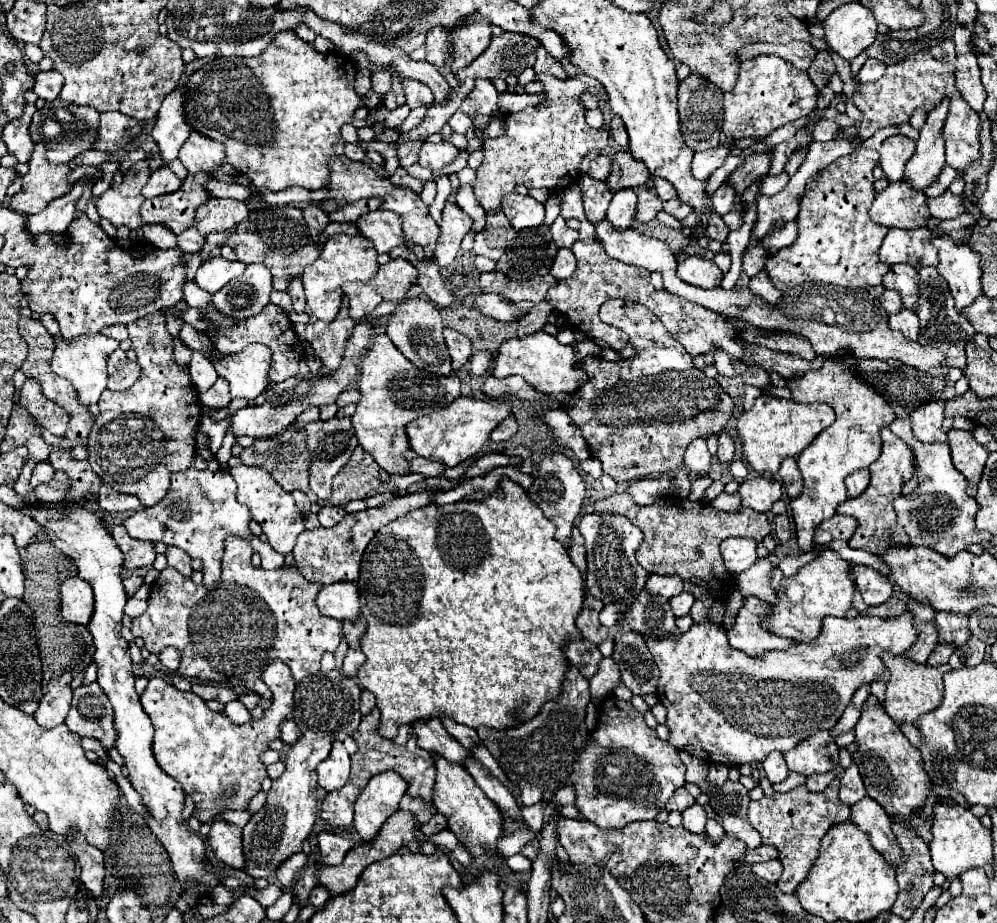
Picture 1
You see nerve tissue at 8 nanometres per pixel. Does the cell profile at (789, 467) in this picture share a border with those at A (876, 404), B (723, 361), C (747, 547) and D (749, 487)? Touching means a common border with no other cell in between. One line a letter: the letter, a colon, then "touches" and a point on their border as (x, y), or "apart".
A: touches (801, 479)
B: apart
C: apart
D: touches (779, 480)

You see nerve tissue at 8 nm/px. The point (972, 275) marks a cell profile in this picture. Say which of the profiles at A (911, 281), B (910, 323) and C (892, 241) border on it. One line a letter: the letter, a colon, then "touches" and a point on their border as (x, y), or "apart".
A: apart
B: apart
C: touches (935, 247)

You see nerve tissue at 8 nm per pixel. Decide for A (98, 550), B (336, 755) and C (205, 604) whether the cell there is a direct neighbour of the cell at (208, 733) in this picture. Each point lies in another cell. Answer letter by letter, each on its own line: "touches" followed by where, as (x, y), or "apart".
A: touches (152, 748)
B: apart
C: touches (289, 671)

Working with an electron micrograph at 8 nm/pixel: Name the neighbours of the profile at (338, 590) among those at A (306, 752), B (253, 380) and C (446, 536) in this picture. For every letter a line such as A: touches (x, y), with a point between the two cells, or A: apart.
A: apart
B: apart
C: touches (358, 599)

